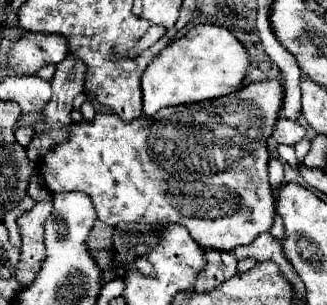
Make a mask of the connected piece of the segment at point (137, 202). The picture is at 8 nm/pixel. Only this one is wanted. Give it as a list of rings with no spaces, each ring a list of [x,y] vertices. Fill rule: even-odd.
[[[261,81],[221,99],[165,107],[153,117],[139,117],[131,123],[123,123],[115,113],[99,111],[95,119],[75,123],[69,139],[45,153],[39,171],[51,193],[87,193],[93,199],[97,217],[107,225],[115,227],[121,221],[175,221],[185,225],[199,245],[215,251],[233,251],[239,245],[251,243],[257,235],[271,231],[273,225],[275,199],[267,179],[267,139],[281,105],[281,81]]]

